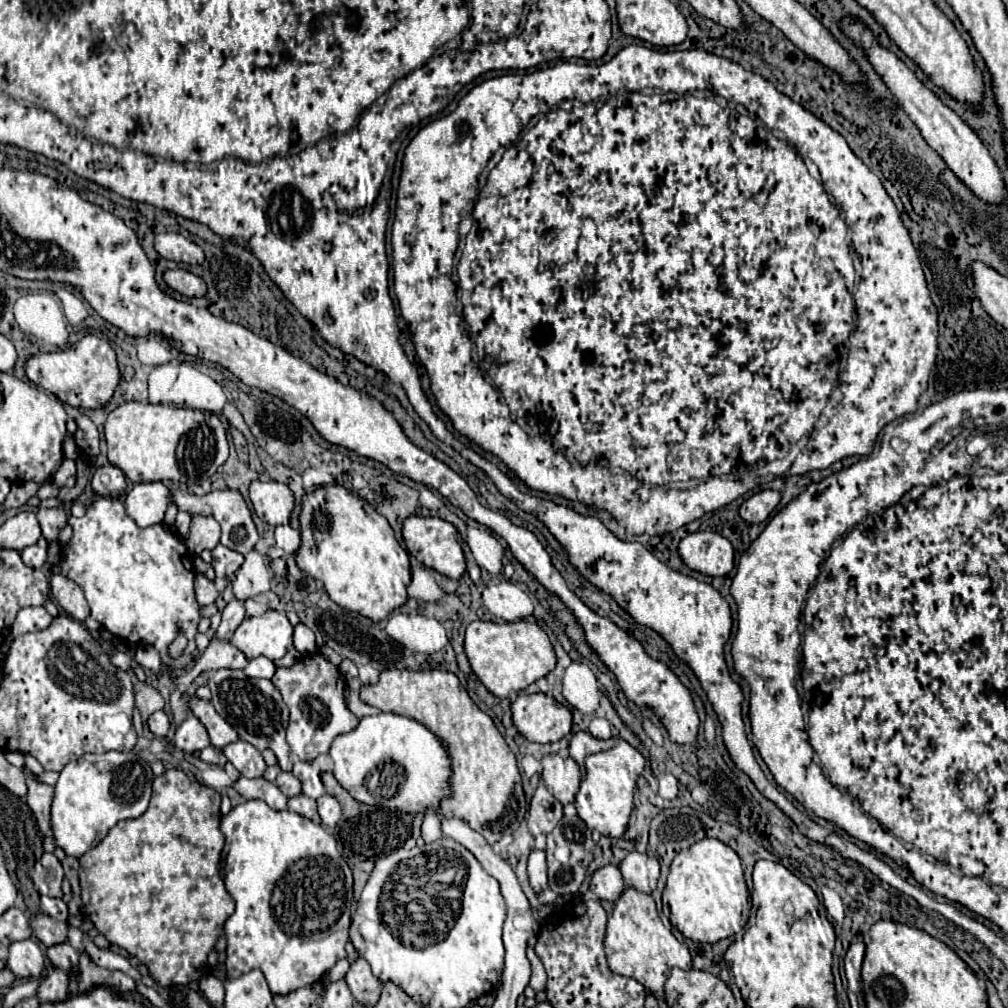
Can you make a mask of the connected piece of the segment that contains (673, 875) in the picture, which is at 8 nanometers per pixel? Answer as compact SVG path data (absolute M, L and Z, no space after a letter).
M701 839L673 859L663 891L663 913L685 939L717 943L741 931L750 914L750 892L739 855L719 839Z

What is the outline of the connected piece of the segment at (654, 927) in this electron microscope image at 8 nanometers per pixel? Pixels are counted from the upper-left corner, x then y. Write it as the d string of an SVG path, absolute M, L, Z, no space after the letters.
M631 887L615 901L615 909L609 915L607 937L605 937L607 965L613 973L633 977L643 983L655 997L665 997L665 981L673 967L691 969L691 955L685 943L679 943L673 933L663 925L655 901L651 895L643 895Z

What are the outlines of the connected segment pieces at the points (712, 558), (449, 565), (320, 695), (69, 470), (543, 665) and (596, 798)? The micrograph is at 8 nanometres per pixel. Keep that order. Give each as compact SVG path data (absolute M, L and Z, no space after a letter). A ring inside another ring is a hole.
M695 531L681 539L679 547L681 561L703 575L717 577L727 575L733 569L733 547L719 533Z
M411 515L403 523L403 541L405 541L407 551L425 567L431 567L451 579L459 579L465 573L465 555L461 549L461 535L451 523L439 517Z
M317 653L301 657L293 667L277 669L275 675L271 677L271 683L279 689L279 693L283 695L283 701L287 705L297 707L297 709L291 709L287 737L291 741L291 751L299 759L303 759L303 753L309 755L307 759L315 759L317 755L327 753L329 747L331 747L331 741L337 735L353 731L359 723L359 719L347 709L347 703L345 703L345 697L343 697L343 691L345 691L343 675L339 673L339 669L329 659L319 657ZM315 705L323 707L323 709L315 709ZM309 711L313 711L313 727L311 727L311 721L307 721L303 717L303 715L311 715ZM315 711L323 711L323 713L315 713Z
M65 459L61 463L61 469L55 475L55 485L61 487L73 487L75 485L75 461L73 459Z
M477 619L465 631L465 653L473 673L487 687L487 691L499 699L509 697L513 691L525 691L531 683L555 669L555 651L547 633L529 621L491 623Z
M579 731L569 741L569 755L585 767L581 789L575 799L577 815L593 831L605 837L621 837L627 829L627 821L633 809L633 795L637 779L645 767L645 757L623 739L597 739L587 731Z

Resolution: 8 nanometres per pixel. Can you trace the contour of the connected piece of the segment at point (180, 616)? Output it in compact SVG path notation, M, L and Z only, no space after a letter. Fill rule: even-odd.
M123 497L95 499L87 507L85 517L81 519L71 517L69 523L73 525L73 537L65 549L65 557L61 561L61 573L81 585L91 605L91 617L97 619L113 635L123 637L133 645L151 643L161 655L161 663L165 667L169 669L187 667L193 661L195 651L197 651L195 635L197 635L197 625L199 625L201 615L199 615L199 603L195 599L195 589L193 589L195 573L191 569L193 565L191 565L191 557L185 543L177 535L167 533L161 525L147 527L147 529L137 527L137 523L129 519L123 507ZM179 631L185 633L185 637L189 639L189 645L179 659L173 659L169 657L167 647L175 641Z

